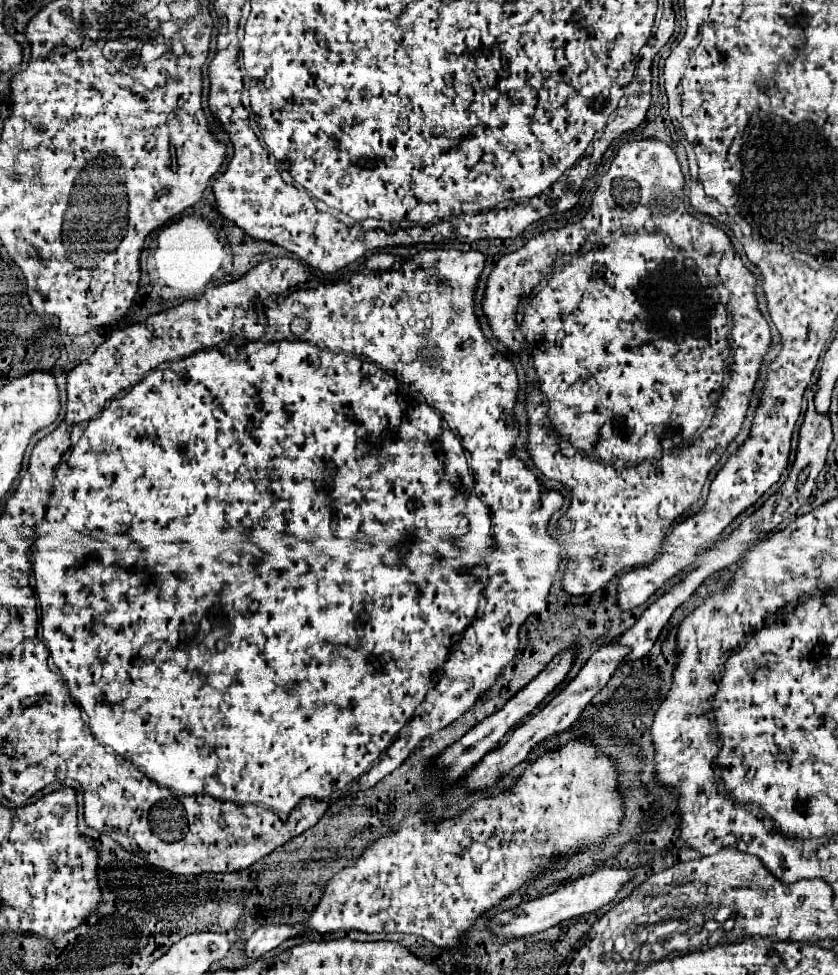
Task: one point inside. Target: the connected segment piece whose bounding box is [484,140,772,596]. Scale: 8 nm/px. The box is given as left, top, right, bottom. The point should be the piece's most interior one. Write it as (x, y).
(631, 375)

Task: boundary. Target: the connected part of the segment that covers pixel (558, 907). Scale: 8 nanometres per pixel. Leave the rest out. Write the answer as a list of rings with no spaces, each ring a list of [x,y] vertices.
[[[602,868],[592,872],[590,876],[578,878],[574,882],[568,882],[566,886],[558,888],[554,894],[530,900],[530,902],[522,902],[518,910],[508,910],[508,912],[498,912],[496,918],[492,918],[490,928],[500,934],[500,936],[514,936],[514,938],[524,938],[542,930],[548,930],[550,926],[556,926],[564,920],[588,914],[588,912],[596,912],[598,908],[606,906],[608,902],[612,902],[618,894],[618,890],[624,888],[626,882],[630,882],[636,876],[636,868]]]

